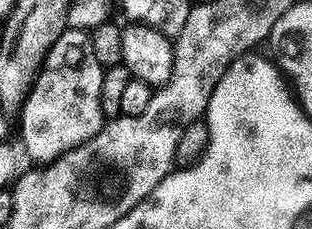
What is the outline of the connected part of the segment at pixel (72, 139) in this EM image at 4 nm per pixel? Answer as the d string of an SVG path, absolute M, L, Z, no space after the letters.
M68 28L50 46L35 75L28 96L20 105L20 140L33 165L43 166L64 152L94 138L106 123L100 106L104 69L92 57L92 41L82 28Z

